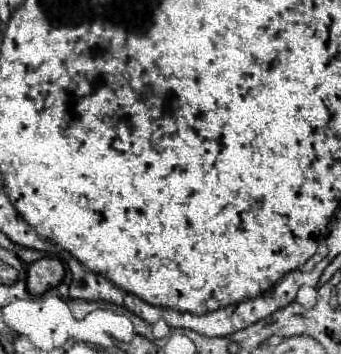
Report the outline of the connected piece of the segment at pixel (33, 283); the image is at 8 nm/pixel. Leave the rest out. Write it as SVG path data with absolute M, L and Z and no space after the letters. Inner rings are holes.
M44 257L28 267L26 289L30 295L44 295L48 289L58 287L62 279L64 279L64 265L54 257Z

